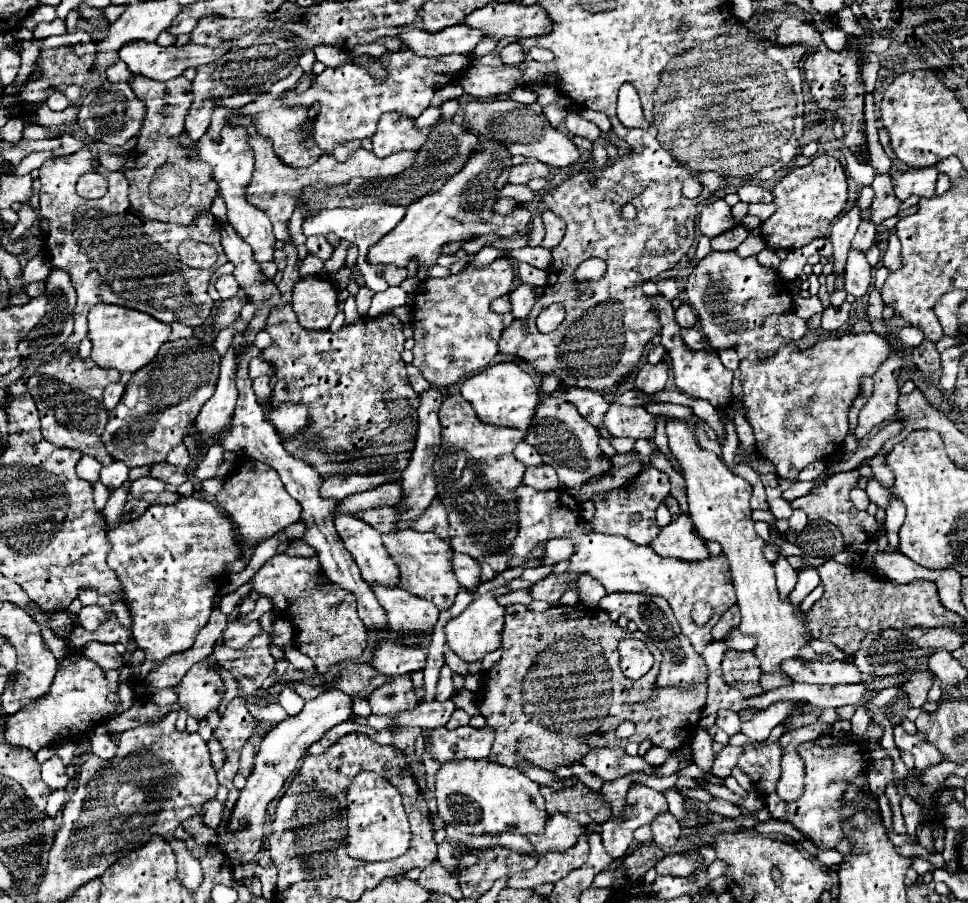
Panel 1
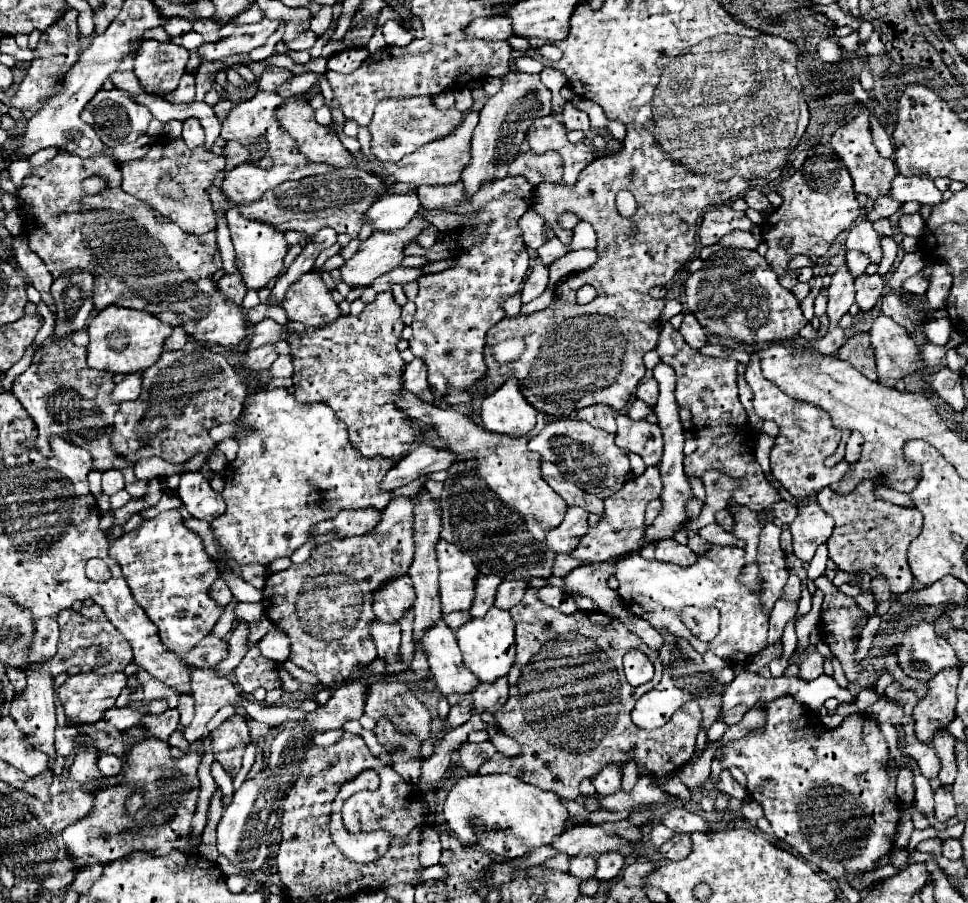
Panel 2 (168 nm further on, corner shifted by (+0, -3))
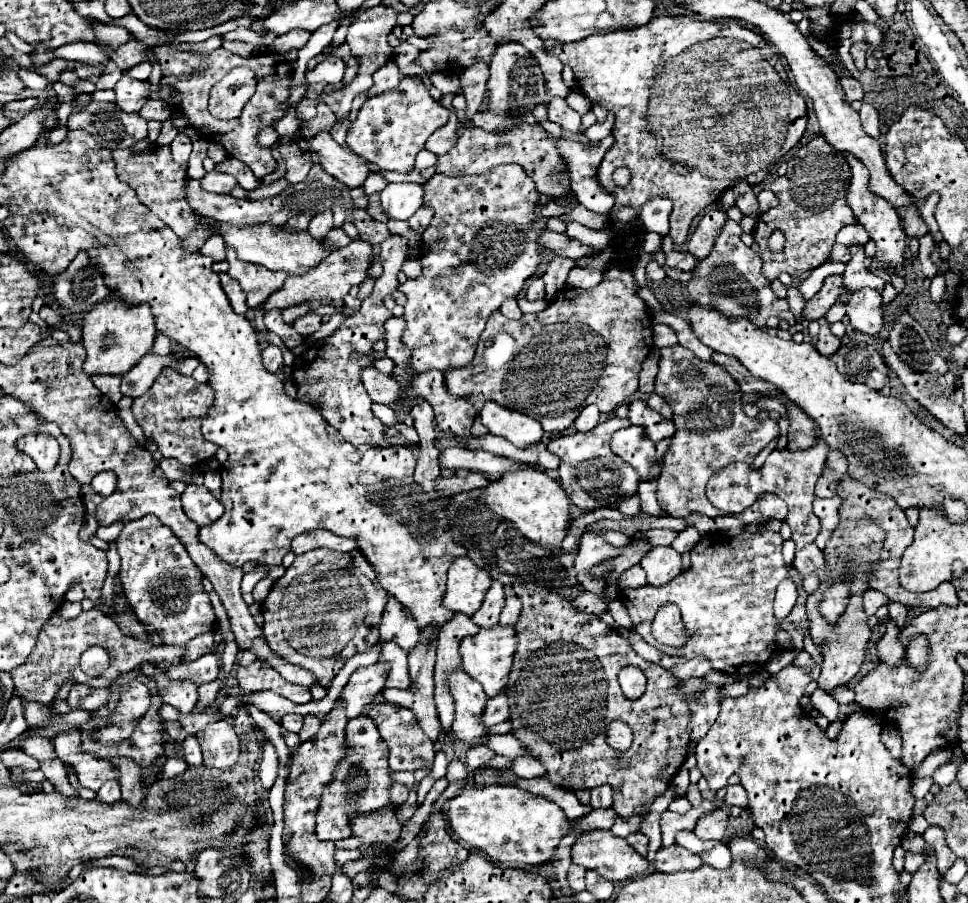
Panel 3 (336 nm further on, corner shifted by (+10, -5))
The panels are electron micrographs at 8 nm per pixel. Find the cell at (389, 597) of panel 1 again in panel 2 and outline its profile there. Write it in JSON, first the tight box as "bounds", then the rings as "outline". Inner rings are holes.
{"bounds":[422,619,482,693],"outline":[[[442,619],[426,631],[422,645],[428,653],[430,671],[440,693],[472,693],[482,683],[462,663],[456,635]]]}

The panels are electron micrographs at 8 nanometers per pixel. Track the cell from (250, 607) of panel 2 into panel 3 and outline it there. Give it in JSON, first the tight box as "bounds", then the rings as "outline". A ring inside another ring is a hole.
{"bounds":[116,517,216,645],"outline":[[[156,517],[128,521],[124,527],[124,533],[116,539],[122,557],[118,577],[136,617],[144,625],[152,625],[166,645],[186,645],[196,635],[212,631],[216,627],[214,607],[202,591],[202,573],[188,557],[180,539]]]}

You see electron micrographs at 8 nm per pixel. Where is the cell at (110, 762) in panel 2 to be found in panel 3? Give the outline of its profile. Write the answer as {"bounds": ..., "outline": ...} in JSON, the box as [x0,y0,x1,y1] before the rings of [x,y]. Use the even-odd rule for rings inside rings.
{"bounds":[98,781,120,803],"outline":[[[106,781],[100,787],[98,797],[104,803],[116,803],[116,801],[120,801],[120,785],[118,785],[118,781]]]}

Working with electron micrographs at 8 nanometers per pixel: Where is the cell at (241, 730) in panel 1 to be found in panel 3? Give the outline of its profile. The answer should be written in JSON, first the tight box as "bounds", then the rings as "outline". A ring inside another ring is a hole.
{"bounds":[198,721,240,769],"outline":[[[216,721],[198,731],[198,743],[204,753],[204,765],[230,769],[240,755],[240,739],[234,727],[226,721]]]}

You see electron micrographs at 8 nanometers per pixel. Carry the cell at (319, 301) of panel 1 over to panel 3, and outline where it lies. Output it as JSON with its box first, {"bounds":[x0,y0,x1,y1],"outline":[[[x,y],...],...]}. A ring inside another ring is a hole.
{"bounds":[292,313,322,337],"outline":[[[306,313],[304,317],[298,317],[292,327],[302,335],[302,337],[308,337],[312,335],[314,331],[318,331],[322,325],[322,317],[318,313]]]}

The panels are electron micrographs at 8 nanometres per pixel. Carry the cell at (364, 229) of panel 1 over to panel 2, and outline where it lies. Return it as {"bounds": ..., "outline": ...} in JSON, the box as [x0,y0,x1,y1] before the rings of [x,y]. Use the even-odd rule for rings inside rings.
{"bounds":[364,191,420,231],"outline":[[[416,191],[402,195],[384,195],[380,197],[364,215],[364,223],[372,223],[378,231],[402,229],[410,219],[420,211],[420,199]]]}

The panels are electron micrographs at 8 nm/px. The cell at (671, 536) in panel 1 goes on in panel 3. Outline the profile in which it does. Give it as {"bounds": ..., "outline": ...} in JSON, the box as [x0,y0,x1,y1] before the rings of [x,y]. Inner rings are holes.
{"bounds":[640,547,682,583],"outline":[[[654,547],[652,553],[648,553],[644,561],[640,561],[640,565],[648,575],[648,583],[650,581],[668,583],[682,571],[680,553],[676,553],[672,547]]]}

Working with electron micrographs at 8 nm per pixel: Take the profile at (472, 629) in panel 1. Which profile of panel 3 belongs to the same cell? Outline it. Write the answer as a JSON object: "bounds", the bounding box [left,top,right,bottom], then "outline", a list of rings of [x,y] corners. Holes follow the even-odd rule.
{"bounds":[460,625,516,697],"outline":[[[494,625],[494,627],[480,627],[480,631],[472,637],[464,637],[460,641],[460,659],[464,671],[476,679],[488,697],[494,697],[500,693],[508,683],[508,673],[512,667],[512,655],[516,651],[516,639],[514,629],[506,625]]]}

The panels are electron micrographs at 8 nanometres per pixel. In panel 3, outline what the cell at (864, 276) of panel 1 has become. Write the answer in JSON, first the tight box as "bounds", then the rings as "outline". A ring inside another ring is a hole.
{"bounds":[846,287,884,335],"outline":[[[870,287],[854,291],[846,305],[846,315],[854,329],[868,333],[868,335],[878,333],[884,325],[880,291],[870,289]]]}

